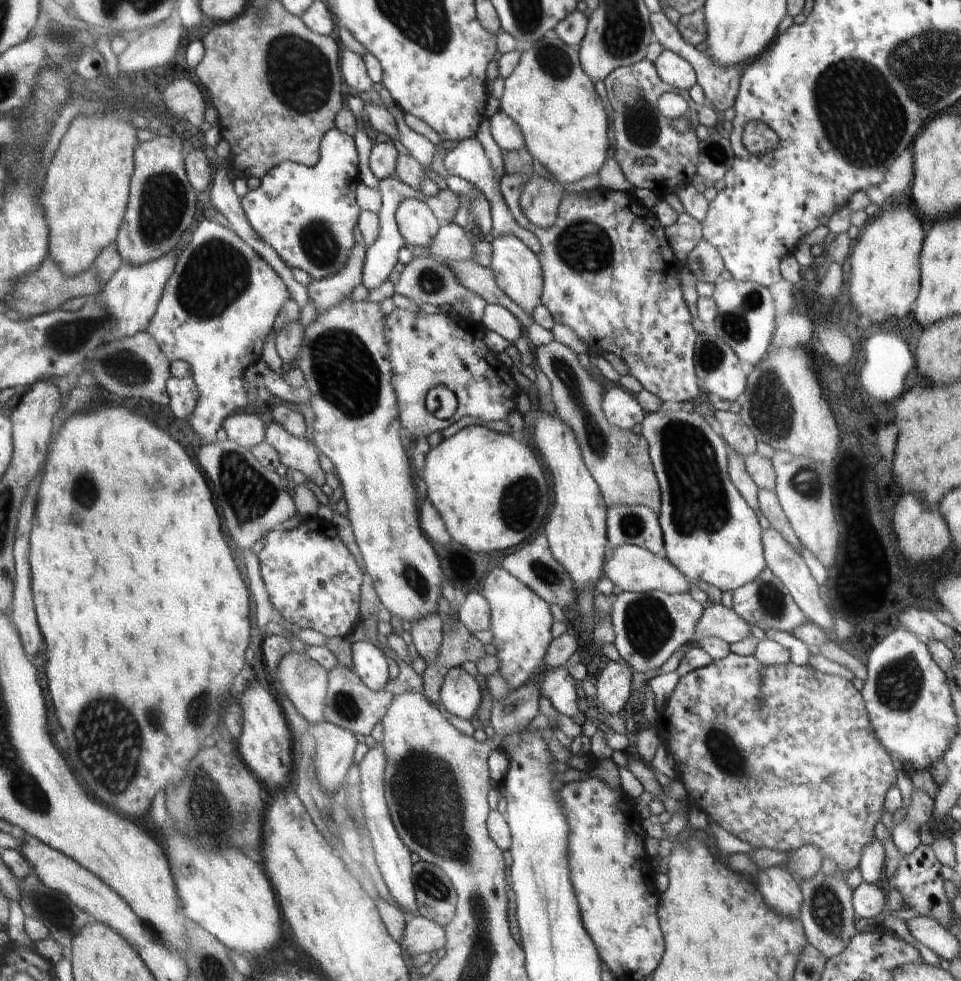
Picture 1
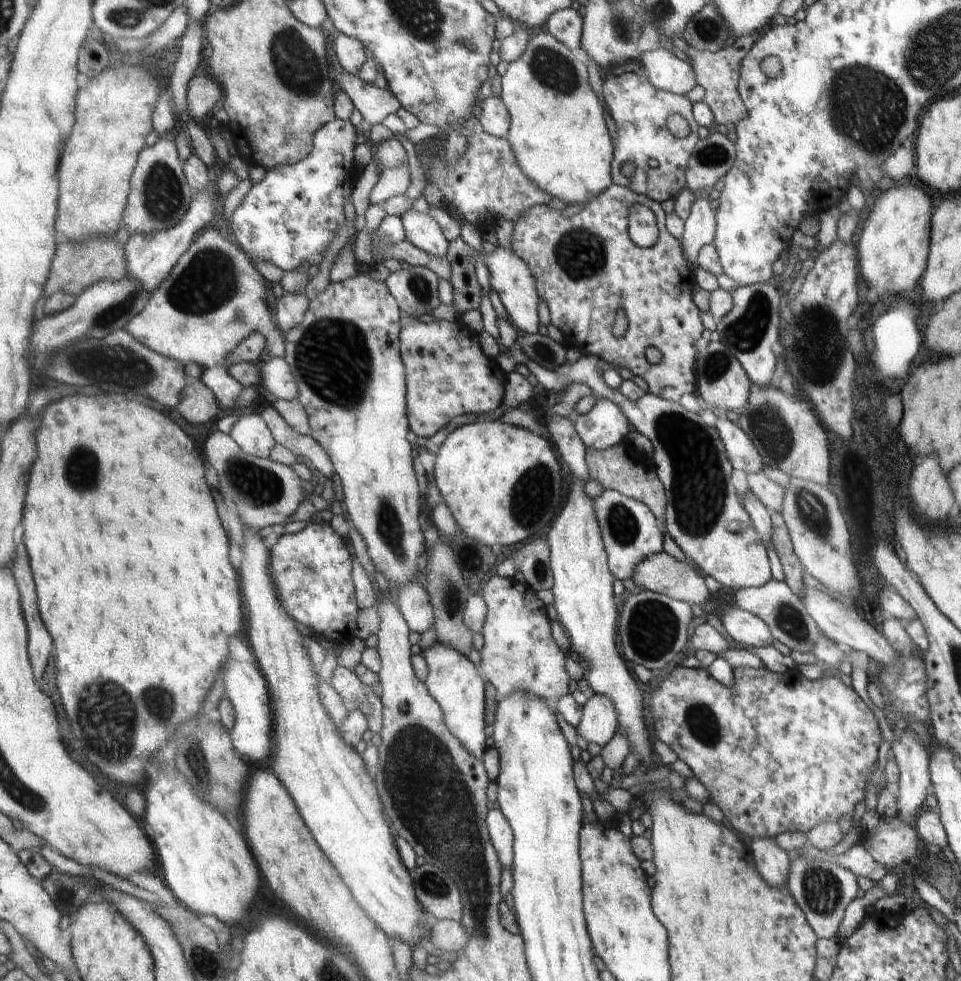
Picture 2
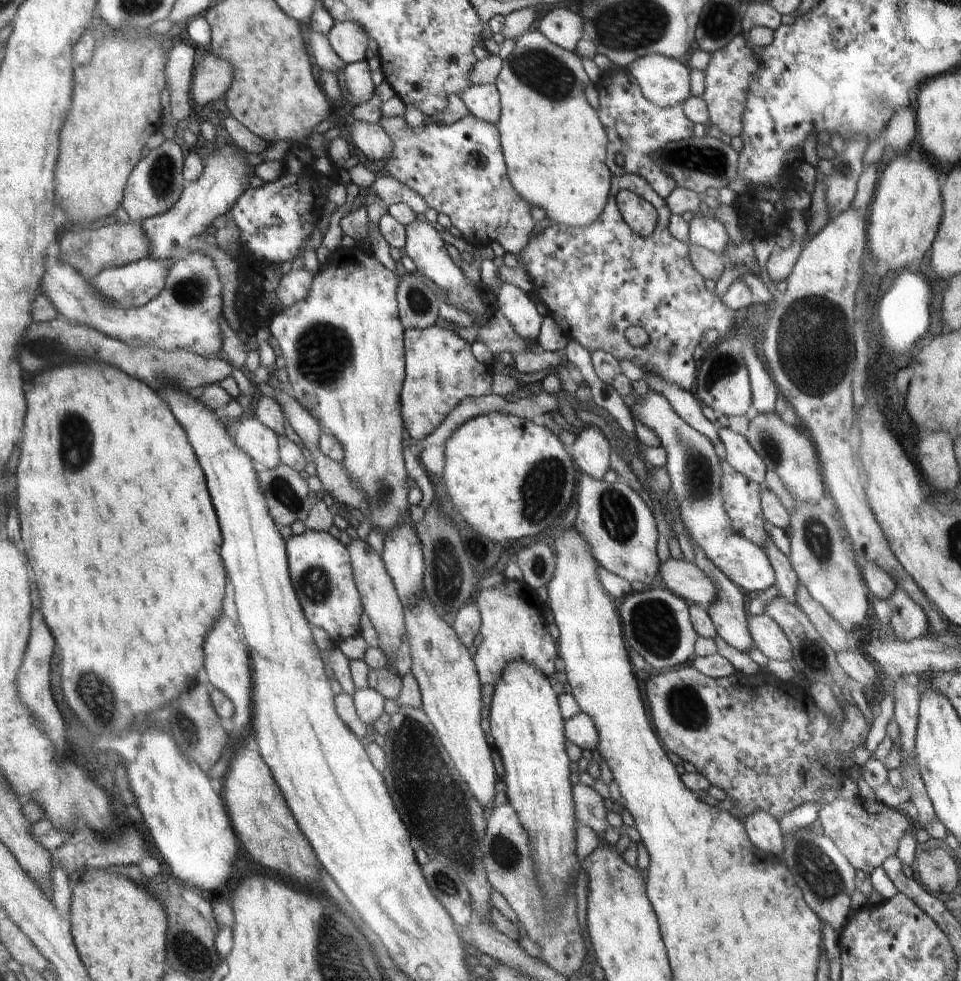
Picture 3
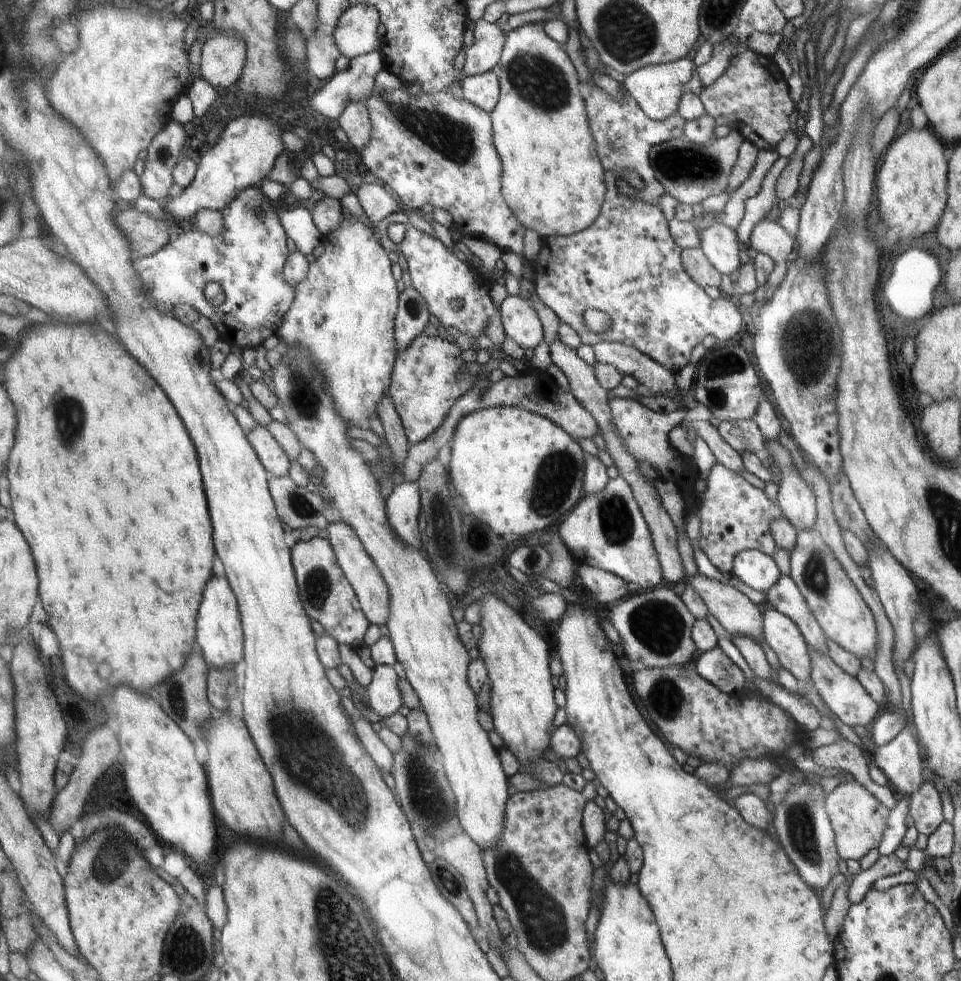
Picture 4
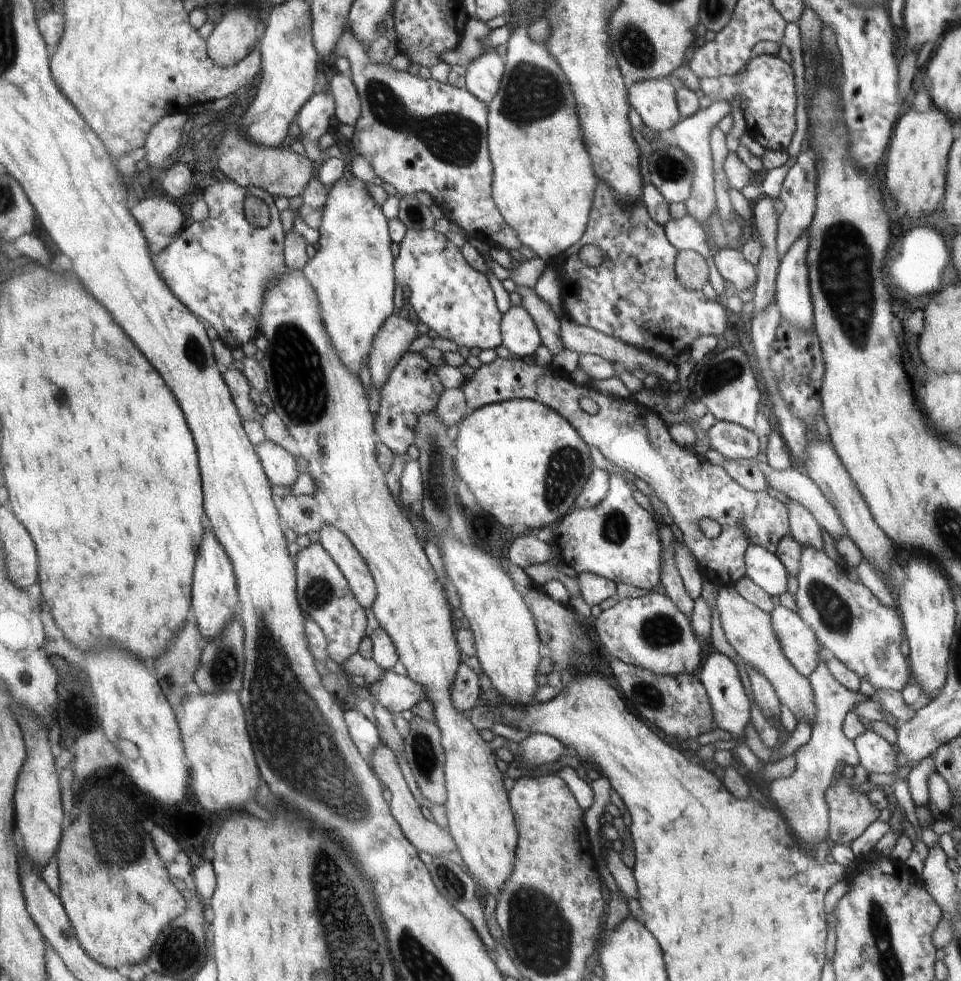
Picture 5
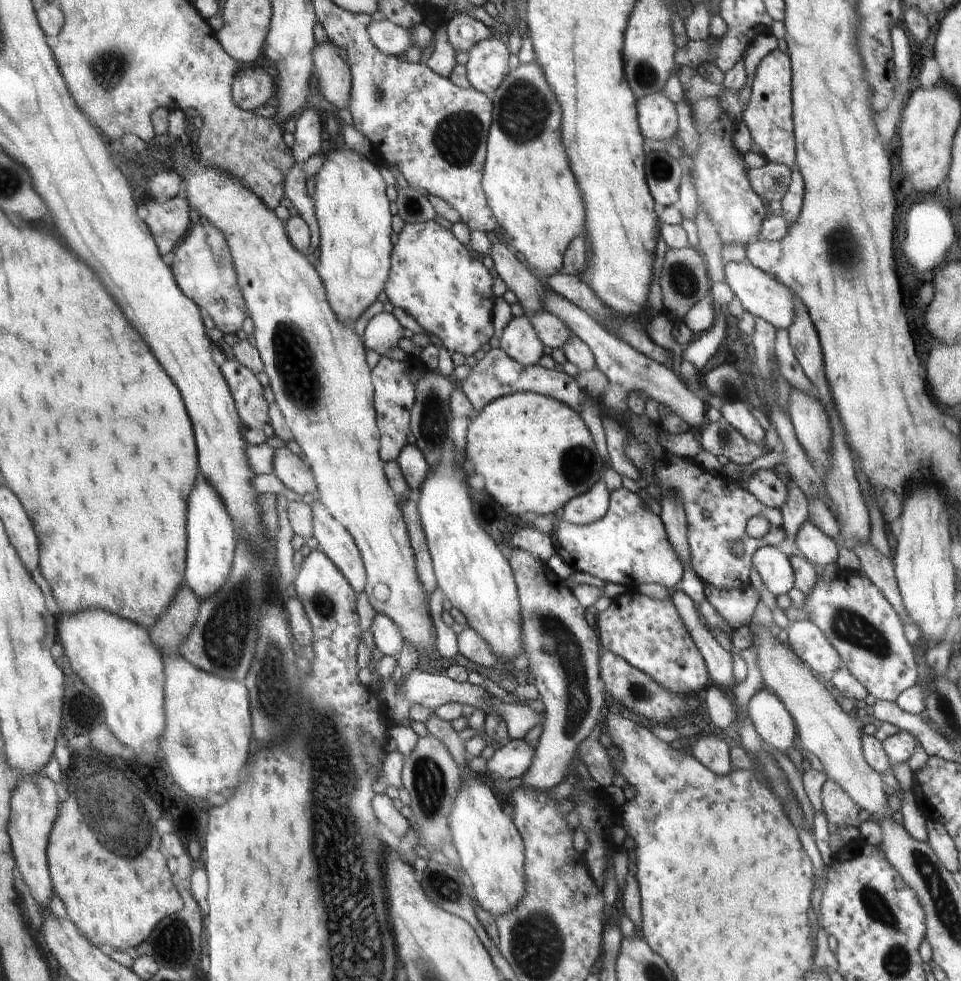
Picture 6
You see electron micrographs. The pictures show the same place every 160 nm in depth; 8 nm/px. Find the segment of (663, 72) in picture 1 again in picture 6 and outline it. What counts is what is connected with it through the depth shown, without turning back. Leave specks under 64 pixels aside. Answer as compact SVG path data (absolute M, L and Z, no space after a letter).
M662 91L647 94L636 101L641 133L646 141L662 141L676 137L678 112Z

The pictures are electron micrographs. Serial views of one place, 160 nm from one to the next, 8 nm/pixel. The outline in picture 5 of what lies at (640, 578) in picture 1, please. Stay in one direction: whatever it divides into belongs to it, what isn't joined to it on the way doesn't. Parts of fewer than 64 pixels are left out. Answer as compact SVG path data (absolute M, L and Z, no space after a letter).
M724 585L718 591L716 608L724 634L743 663L758 669L772 683L782 704L788 706L798 721L808 719L813 724L815 702L811 684L808 677L801 675L786 658L781 643L774 634L772 615L742 598L735 588Z

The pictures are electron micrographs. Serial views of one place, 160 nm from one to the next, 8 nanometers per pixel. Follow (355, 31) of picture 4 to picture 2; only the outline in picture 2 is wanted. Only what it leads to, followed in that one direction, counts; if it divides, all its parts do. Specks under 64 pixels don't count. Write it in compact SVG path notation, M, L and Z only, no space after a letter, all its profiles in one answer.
M339 33L334 41L338 68L352 76L359 77L360 69L367 59L365 49L358 39Z

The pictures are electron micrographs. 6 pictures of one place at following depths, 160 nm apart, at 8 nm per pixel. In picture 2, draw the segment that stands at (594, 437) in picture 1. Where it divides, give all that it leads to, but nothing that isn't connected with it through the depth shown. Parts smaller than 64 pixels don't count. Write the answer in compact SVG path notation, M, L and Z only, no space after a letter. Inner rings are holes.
M521 333L516 339L522 352L548 370L558 370L566 362L566 350L548 335ZM619 442L616 446L607 449L586 448L585 463L588 467L588 480L596 480L603 486L603 490L615 490L628 498L645 503L659 520L665 519L665 510L668 508L668 493L661 479L657 477L657 465L652 457L639 452L632 442Z

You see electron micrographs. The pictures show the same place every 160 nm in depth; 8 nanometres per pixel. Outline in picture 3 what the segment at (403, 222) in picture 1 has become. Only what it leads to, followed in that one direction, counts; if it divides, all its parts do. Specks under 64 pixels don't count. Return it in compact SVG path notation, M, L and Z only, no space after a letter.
M414 221L405 226L405 235L407 236L407 240L405 241L405 248L403 250L404 254L407 254L410 257L410 260L413 260L416 265L418 274L422 274L422 276L426 276L426 278L430 278L438 288L444 290L447 293L448 298L450 299L450 303L456 307L456 304L464 303L469 307L469 311L466 311L473 318L474 323L476 322L476 314L474 312L480 312L480 314L484 314L486 312L488 314L488 304L484 303L481 299L482 292L476 294L476 284L475 286L470 286L468 282L466 282L466 278L464 278L464 274L462 274L462 270L454 264L454 261L448 256L448 252L446 252L446 245L444 244L444 240L440 238L440 234L436 234L436 230L428 224L428 221L420 222Z

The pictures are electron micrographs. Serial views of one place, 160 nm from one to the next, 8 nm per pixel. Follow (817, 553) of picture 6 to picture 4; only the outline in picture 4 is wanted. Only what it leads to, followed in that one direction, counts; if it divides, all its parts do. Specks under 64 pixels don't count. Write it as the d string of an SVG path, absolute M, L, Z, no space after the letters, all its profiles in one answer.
M766 441L770 461L779 485L776 504L782 514L795 526L798 532L812 529L817 520L817 497L810 486L802 480L790 454L782 448L780 441Z

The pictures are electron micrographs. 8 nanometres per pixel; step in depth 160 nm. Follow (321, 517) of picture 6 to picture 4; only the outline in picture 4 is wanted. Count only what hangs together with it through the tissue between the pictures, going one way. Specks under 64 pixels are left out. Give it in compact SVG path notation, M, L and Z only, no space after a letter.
M344 521L341 523L330 523L326 530L328 530L328 540L331 542L337 555L337 561L340 563L345 577L349 579L350 584L353 586L362 609L365 610L370 622L376 625L386 625L391 614L391 594L385 578L374 562L374 558L367 553L355 530L348 523Z

